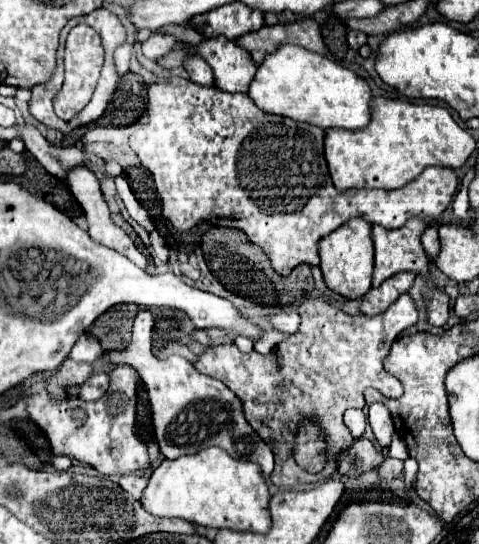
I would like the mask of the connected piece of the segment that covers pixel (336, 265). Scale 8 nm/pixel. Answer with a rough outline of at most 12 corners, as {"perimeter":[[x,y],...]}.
{"perimeter":[[352,219],[318,243],[324,283],[368,293],[372,225]]}

